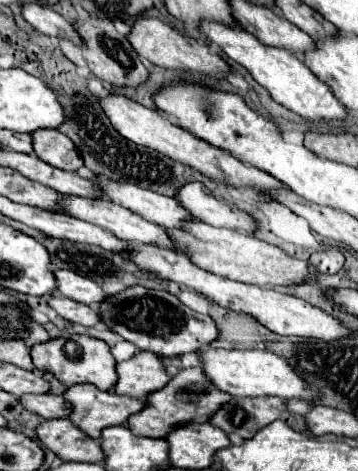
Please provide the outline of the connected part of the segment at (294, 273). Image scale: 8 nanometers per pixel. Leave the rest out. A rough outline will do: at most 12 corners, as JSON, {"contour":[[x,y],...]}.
{"contour":[[201,220],[165,228],[195,266],[247,284],[299,284],[305,260]]}

